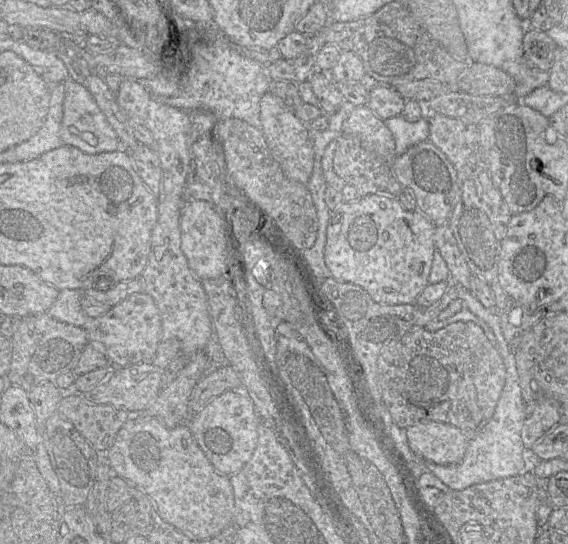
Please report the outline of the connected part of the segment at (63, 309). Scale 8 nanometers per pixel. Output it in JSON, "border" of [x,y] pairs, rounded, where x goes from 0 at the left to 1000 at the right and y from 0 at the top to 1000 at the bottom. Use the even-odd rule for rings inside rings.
{"border":[[[148,533],[106,535],[83,577],[97,588],[148,603],[162,585],[157,585],[143,566],[144,535]]]}

